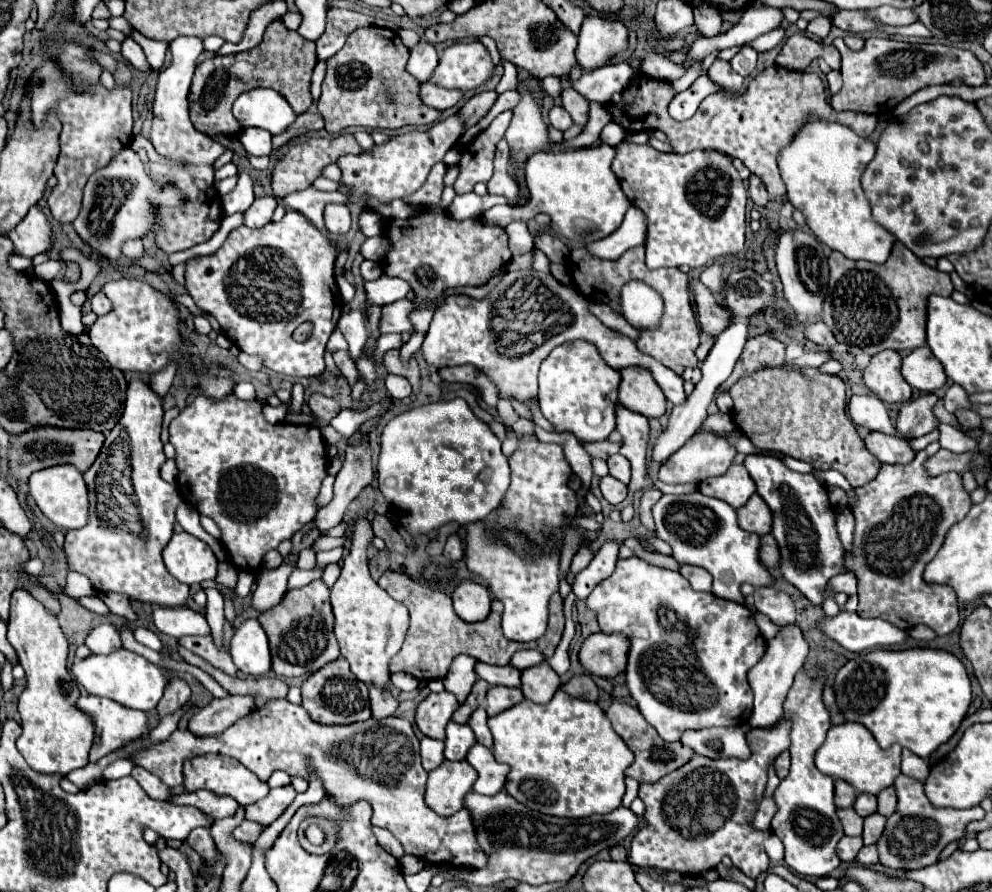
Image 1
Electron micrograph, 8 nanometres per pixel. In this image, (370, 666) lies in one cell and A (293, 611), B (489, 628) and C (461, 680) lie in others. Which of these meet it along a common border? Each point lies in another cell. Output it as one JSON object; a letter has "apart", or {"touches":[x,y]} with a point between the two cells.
{"A":{"touches":[334,623]},"B":{"touches":[408,619]},"C":"apart"}

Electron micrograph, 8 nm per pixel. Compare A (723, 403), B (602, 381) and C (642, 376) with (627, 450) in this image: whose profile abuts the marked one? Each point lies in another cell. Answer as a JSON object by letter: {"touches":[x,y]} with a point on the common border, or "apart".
{"A":"apart","B":{"touches":[614,413]},"C":{"touches":[633,410]}}

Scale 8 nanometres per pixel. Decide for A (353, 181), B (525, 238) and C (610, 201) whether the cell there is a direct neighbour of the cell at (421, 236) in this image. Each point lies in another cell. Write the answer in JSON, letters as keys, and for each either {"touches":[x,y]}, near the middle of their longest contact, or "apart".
{"A":{"touches":[423,182]},"B":{"touches":[508,242]},"C":{"touches":[490,224]}}

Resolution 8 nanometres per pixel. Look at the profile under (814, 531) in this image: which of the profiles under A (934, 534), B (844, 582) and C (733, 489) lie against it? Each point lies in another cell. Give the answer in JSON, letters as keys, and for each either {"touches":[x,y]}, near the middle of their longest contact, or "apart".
{"A":{"touches":[845,562]},"B":{"touches":[834,577]},"C":{"touches":[750,476]}}

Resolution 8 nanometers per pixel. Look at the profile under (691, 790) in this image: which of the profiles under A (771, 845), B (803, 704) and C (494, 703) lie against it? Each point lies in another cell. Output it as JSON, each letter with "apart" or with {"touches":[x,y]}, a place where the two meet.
{"A":{"touches":[764,848]},"B":{"touches":[788,731]},"C":"apart"}

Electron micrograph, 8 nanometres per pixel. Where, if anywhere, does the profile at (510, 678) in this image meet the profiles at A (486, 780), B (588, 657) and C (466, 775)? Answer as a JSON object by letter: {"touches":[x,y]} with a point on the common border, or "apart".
{"A":"apart","B":"apart","C":"apart"}

